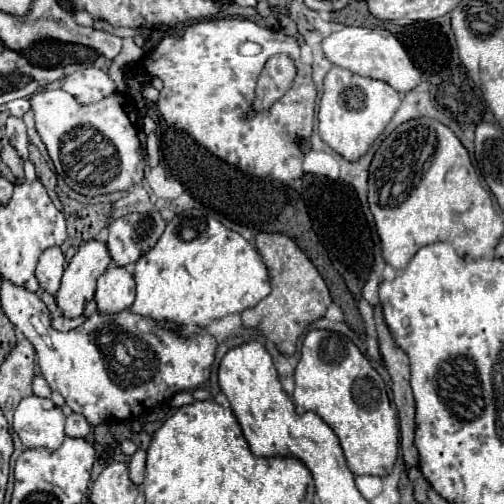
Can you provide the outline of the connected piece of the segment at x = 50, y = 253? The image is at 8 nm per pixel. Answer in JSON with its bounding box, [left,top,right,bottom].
[36,246,64,294]

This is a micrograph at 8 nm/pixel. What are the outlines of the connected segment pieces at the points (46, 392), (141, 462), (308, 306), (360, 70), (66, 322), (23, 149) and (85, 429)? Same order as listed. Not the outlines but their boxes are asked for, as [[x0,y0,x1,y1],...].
[[32,376,52,398],[130,450,146,484],[242,232,332,356],[322,26,422,94],[52,316,86,332],[6,116,28,160],[66,414,90,438]]

